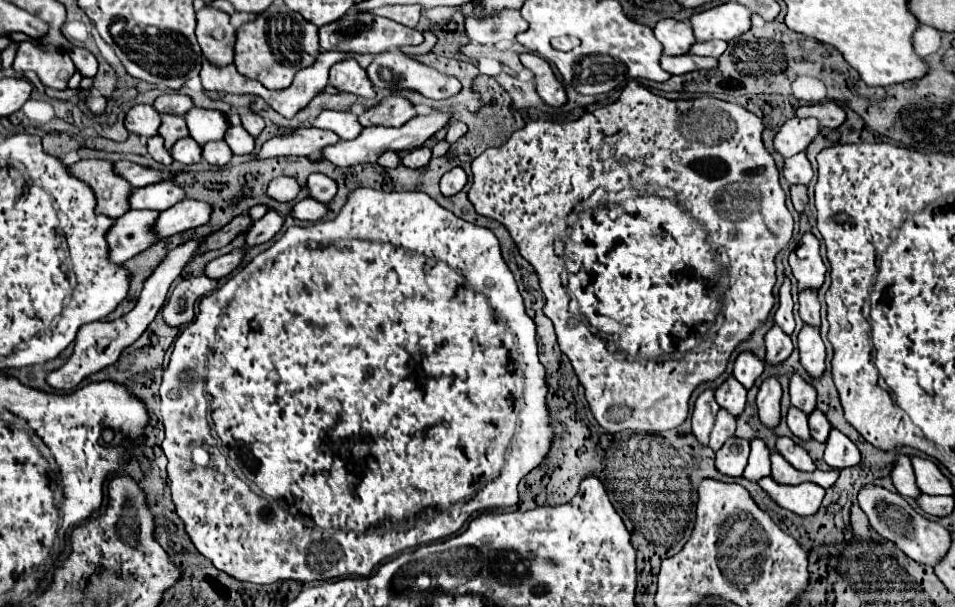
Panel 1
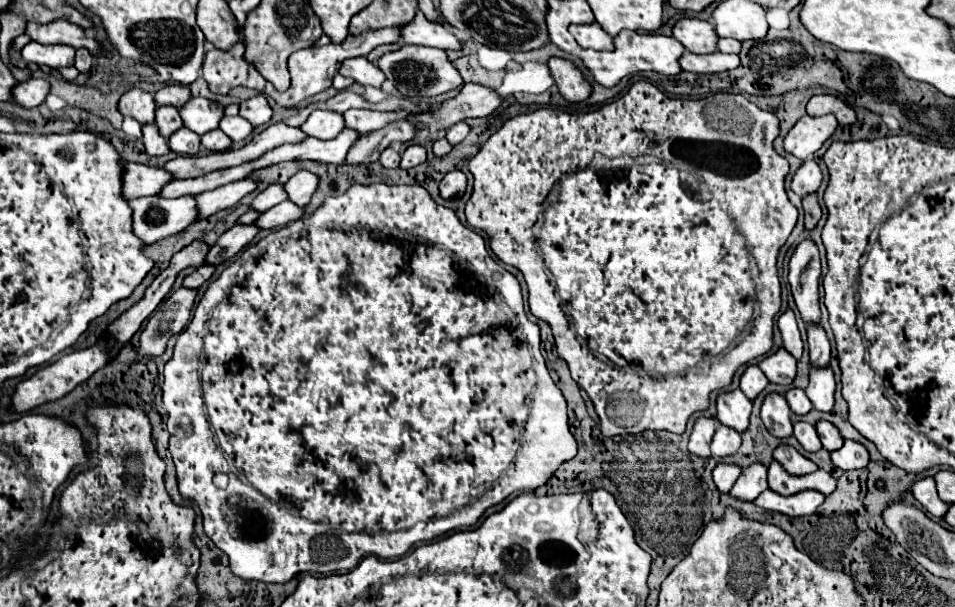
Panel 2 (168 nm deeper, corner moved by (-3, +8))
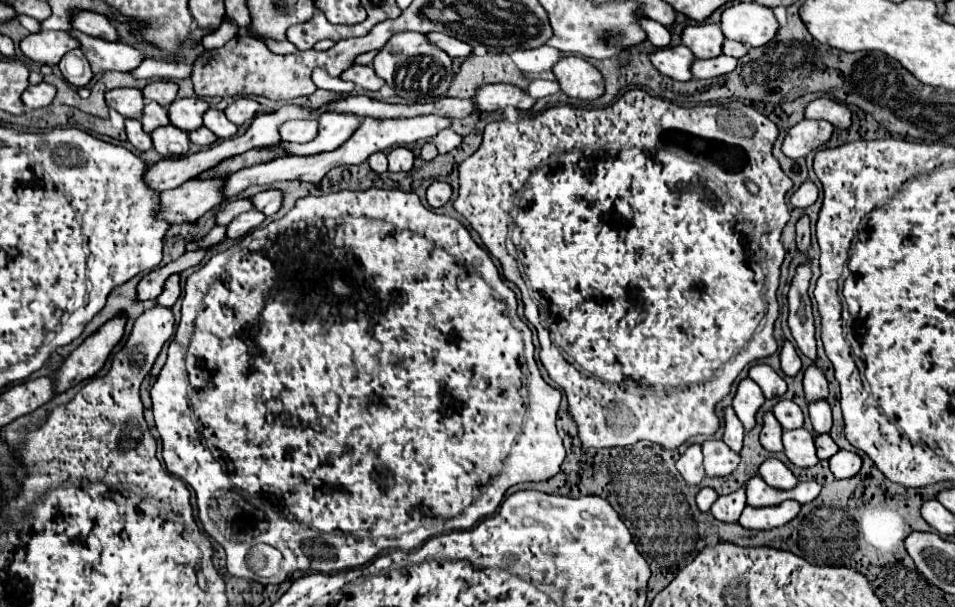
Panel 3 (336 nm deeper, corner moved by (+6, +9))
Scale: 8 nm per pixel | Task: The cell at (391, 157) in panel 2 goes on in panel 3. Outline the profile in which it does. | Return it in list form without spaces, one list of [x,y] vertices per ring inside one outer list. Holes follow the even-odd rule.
[[[383,151],[371,155],[367,161],[369,161],[369,165],[371,165],[371,169],[373,169],[375,173],[385,173],[385,167],[387,167],[387,155],[385,155]]]

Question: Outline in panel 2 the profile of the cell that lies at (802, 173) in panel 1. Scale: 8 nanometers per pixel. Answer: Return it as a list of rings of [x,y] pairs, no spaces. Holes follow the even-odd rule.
[[[806,160],[800,170],[794,174],[792,178],[792,192],[798,194],[800,198],[808,196],[808,194],[814,194],[818,192],[822,184],[822,172],[820,172],[820,166],[816,164],[816,160]]]

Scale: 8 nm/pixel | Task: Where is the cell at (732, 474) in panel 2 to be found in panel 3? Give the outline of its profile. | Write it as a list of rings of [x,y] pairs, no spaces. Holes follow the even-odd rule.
[[[703,487],[703,489],[697,493],[697,507],[699,507],[701,511],[709,511],[711,505],[713,505],[713,501],[715,501],[717,497],[719,497],[719,495],[717,495],[717,491],[715,491],[713,487]]]

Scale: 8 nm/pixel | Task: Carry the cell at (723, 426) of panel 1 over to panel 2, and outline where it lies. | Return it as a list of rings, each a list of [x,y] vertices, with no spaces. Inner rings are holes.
[[[720,426],[712,438],[712,456],[714,458],[728,458],[738,452],[742,438],[736,430],[728,426]]]

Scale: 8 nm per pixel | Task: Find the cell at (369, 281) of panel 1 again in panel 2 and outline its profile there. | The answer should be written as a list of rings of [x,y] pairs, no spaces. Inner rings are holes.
[[[352,184],[342,196],[326,198],[314,214],[270,232],[254,246],[248,246],[234,256],[218,280],[208,284],[194,318],[178,336],[174,356],[164,366],[162,392],[164,408],[168,412],[170,454],[176,464],[180,494],[198,504],[206,536],[230,558],[232,572],[244,580],[288,582],[298,572],[332,574],[336,570],[352,570],[366,556],[398,558],[418,542],[428,542],[464,526],[474,526],[488,508],[500,504],[512,492],[532,492],[544,486],[562,462],[576,456],[578,444],[568,430],[566,400],[546,370],[540,347],[540,328],[524,314],[520,282],[490,256],[484,238],[476,230],[464,226],[450,208],[436,204],[422,186]],[[510,294],[514,294],[514,300],[510,300]],[[200,346],[204,346],[204,350],[200,350]],[[198,360],[202,362],[200,372]],[[210,424],[222,450],[214,444]],[[224,454],[230,460],[230,466],[252,486],[232,472],[226,472]],[[216,476],[226,476],[226,482],[220,486]],[[280,490],[300,490],[300,494],[296,494],[292,506],[284,506],[284,502],[268,502],[268,498],[284,498]],[[308,498],[312,500],[312,506],[302,512],[302,504],[306,504],[304,500]],[[226,512],[234,512],[234,518],[226,518]],[[344,520],[348,520],[348,524],[344,524]],[[354,526],[356,530],[348,530]],[[268,558],[274,558],[274,564],[270,564]]]

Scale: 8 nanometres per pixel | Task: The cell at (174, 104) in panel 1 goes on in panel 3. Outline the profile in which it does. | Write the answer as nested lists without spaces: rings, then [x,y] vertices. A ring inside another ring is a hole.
[[[151,81],[143,89],[143,95],[149,101],[155,101],[163,107],[169,107],[177,97],[177,85],[173,81]]]

